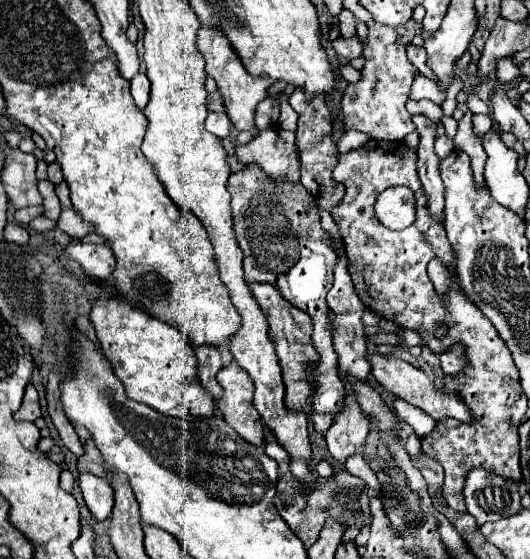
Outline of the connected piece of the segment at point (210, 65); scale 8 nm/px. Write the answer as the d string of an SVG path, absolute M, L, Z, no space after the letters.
M201 23L199 31L197 31L197 45L199 45L201 55L205 57L205 73L215 79L219 93L225 99L225 109L227 109L231 123L239 131L257 131L255 123L253 123L255 107L259 101L263 101L267 97L267 89L273 85L269 81L269 77L253 77L251 73L247 73L245 67L241 65L237 53L231 49L229 41L225 41L225 35L217 33L217 29L213 29L213 25Z

